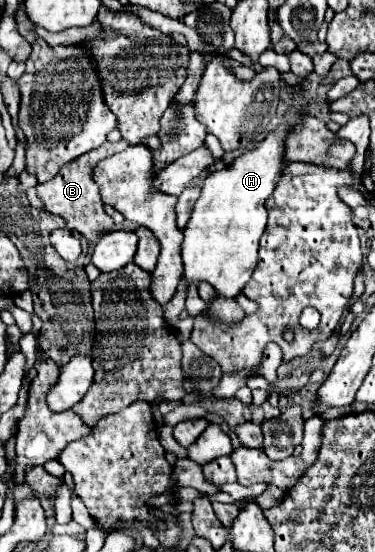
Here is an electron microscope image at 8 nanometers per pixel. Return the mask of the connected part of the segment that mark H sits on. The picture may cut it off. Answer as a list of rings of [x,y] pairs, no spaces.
[[[290,107],[282,119],[282,123],[266,135],[264,141],[260,141],[254,149],[244,151],[240,157],[236,157],[226,169],[210,171],[202,181],[202,193],[200,199],[194,205],[192,217],[184,227],[184,243],[182,243],[182,261],[184,261],[184,277],[188,283],[194,281],[208,281],[216,291],[218,299],[208,307],[208,315],[214,319],[220,319],[224,323],[236,323],[244,317],[244,311],[234,303],[234,297],[242,291],[242,287],[252,277],[256,263],[258,263],[258,241],[266,227],[266,207],[264,201],[272,195],[280,175],[282,175],[282,163],[286,153],[286,139],[294,131],[298,123],[304,119],[304,109]]]

